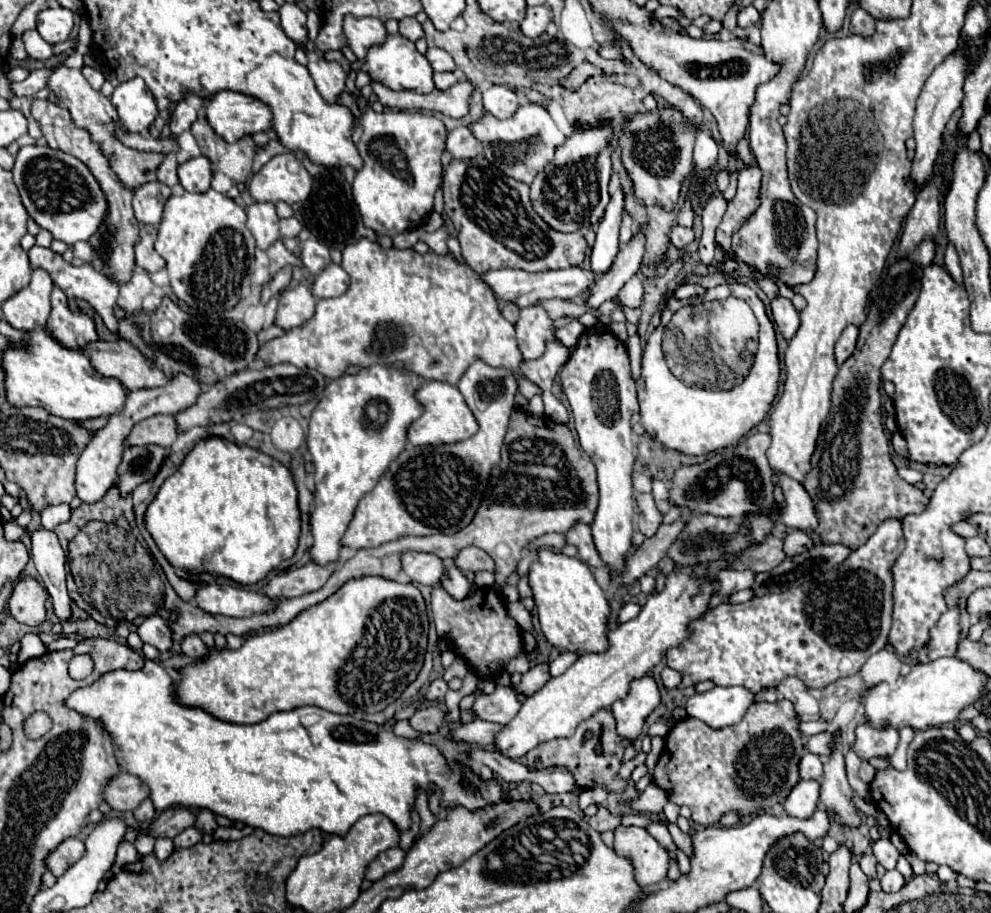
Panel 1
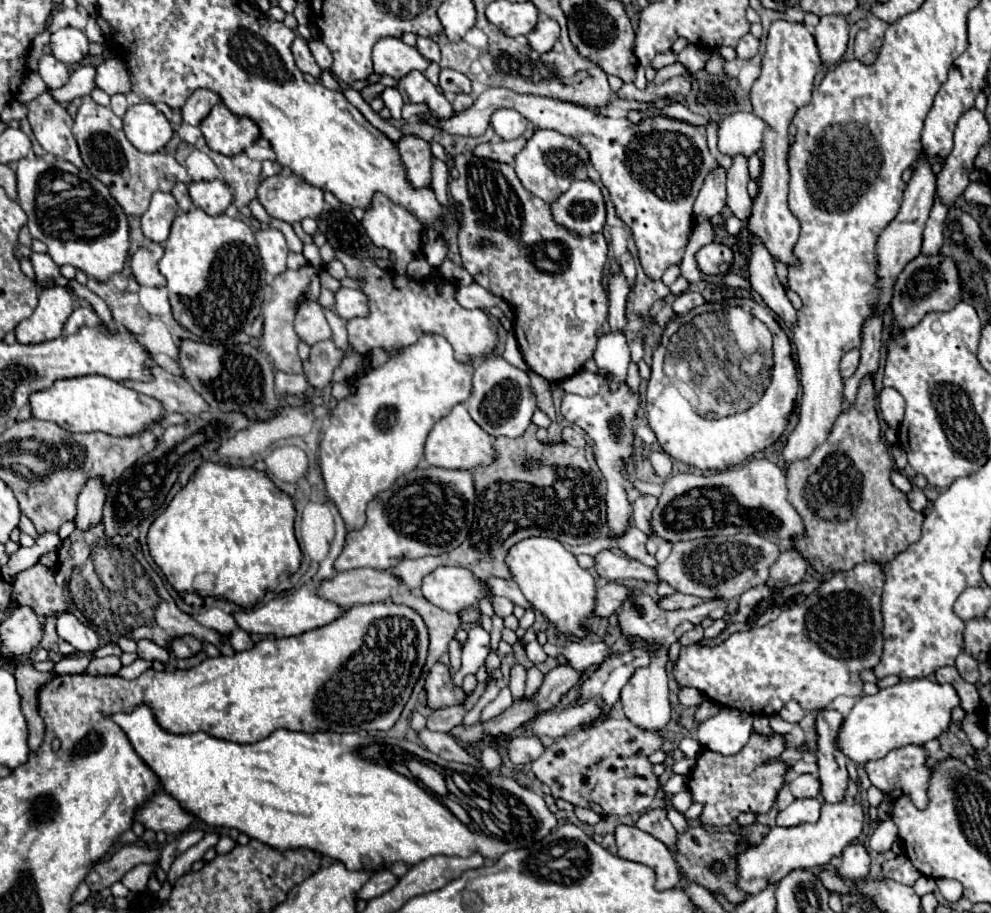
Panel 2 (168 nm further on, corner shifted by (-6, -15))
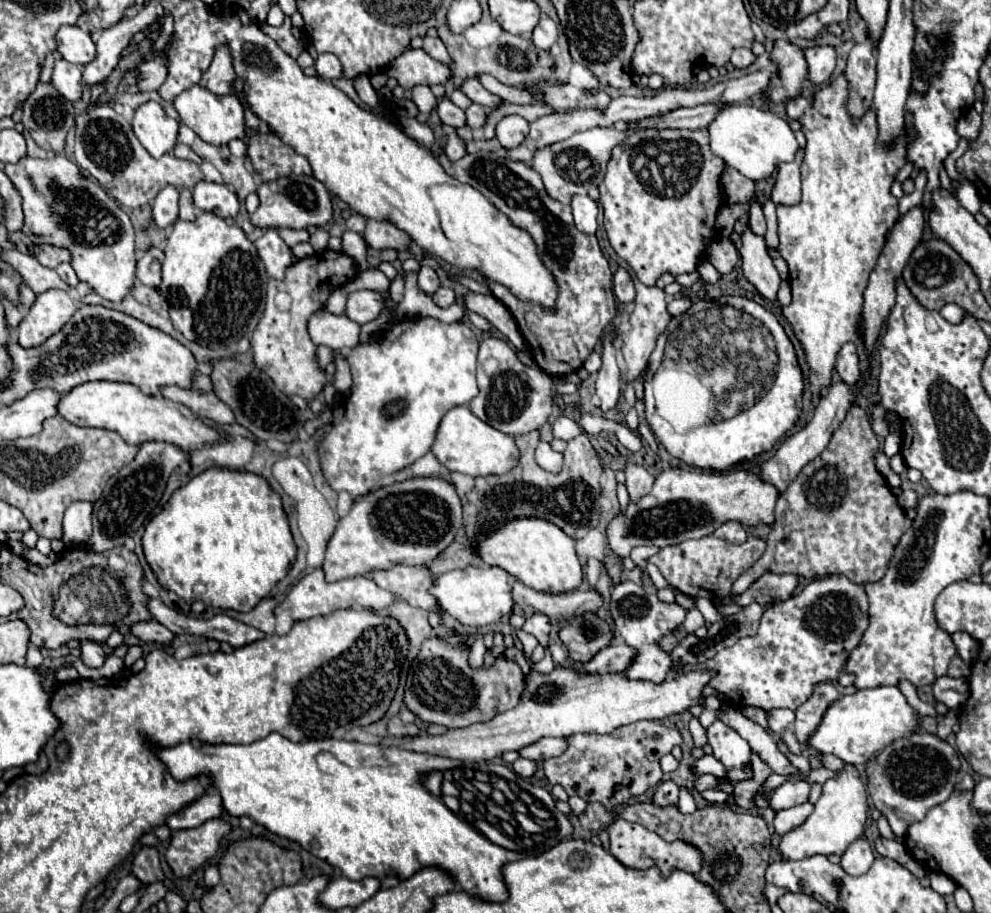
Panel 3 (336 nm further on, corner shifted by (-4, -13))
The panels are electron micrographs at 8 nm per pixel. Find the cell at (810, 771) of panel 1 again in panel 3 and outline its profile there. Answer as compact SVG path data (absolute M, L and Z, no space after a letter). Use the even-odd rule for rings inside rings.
M787 780L779 788L775 788L775 792L771 796L771 810L773 812L787 810L787 808L807 802L807 798L809 798L809 784L807 782L789 782Z

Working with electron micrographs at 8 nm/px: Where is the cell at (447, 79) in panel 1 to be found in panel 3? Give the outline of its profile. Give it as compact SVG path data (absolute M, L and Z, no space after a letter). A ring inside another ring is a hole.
M471 104L471 106L465 110L465 114L467 114L467 124L471 126L471 130L477 130L477 128L481 128L481 126L485 124L485 118L487 118L485 106Z

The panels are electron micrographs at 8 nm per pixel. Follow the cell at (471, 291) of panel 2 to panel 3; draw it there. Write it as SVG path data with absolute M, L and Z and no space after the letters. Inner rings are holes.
M439 288L435 294L433 294L433 302L439 306L439 308L449 308L453 302L457 300L455 292L451 288Z

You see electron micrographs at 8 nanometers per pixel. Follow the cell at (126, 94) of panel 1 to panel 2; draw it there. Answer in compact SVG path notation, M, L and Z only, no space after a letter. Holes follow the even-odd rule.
M151 102L129 106L123 116L123 124L127 140L141 152L163 150L173 136L171 124Z

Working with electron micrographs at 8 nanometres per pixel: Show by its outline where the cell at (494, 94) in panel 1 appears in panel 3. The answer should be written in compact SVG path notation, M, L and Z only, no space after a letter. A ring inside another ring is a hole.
M505 116L497 124L497 140L507 150L521 146L521 142L525 140L527 134L529 134L529 122L521 116Z

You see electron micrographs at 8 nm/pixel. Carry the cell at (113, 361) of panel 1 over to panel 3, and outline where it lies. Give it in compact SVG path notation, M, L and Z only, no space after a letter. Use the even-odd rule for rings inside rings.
M167 386L165 390L161 390L161 394L173 402L191 408L195 414L213 420L215 424L235 424L235 414L215 394L205 394L201 390L181 390L179 386Z

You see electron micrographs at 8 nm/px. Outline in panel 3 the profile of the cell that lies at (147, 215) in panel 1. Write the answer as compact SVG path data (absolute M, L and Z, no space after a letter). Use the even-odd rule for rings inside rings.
M175 186L163 188L153 200L153 222L157 228L167 228L177 220L179 190Z

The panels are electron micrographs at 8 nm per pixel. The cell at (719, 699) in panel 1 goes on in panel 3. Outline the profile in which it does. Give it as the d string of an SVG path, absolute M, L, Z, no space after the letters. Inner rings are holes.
M715 720L707 730L707 740L713 748L713 756L725 766L725 778L731 784L751 780L751 746L721 720Z

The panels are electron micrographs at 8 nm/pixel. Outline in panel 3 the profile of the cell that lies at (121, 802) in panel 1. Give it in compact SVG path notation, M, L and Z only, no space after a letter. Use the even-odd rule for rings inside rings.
M211 790L205 796L201 796L199 800L191 802L183 810L179 810L177 814L171 814L167 818L167 826L173 832L175 830L185 830L185 828L197 828L197 826L201 826L207 820L219 818L223 812L225 810L223 810L221 794L217 790Z

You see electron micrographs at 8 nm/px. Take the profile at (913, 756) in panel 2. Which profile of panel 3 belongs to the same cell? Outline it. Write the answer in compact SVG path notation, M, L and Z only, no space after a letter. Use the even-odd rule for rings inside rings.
M913 732L905 738L897 738L893 740L887 748L883 748L867 766L867 786L869 786L869 794L873 798L875 808L889 820L895 836L903 836L907 826L913 822L919 822L925 818L927 810L945 802L957 784L957 772L961 768L959 762L959 752L949 746L945 740L941 740L935 734L929 732Z

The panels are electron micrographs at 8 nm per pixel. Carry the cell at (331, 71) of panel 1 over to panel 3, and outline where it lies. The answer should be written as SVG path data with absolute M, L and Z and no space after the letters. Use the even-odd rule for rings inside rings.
M287 18L285 22L283 22L283 26L279 26L279 28L275 28L275 26L269 26L267 22L263 22L263 24L259 24L259 28L267 34L267 36L271 36L291 58L297 58L297 54L301 54L303 50L299 48L299 44L297 44L297 40L293 38L293 34L291 34L291 20Z

